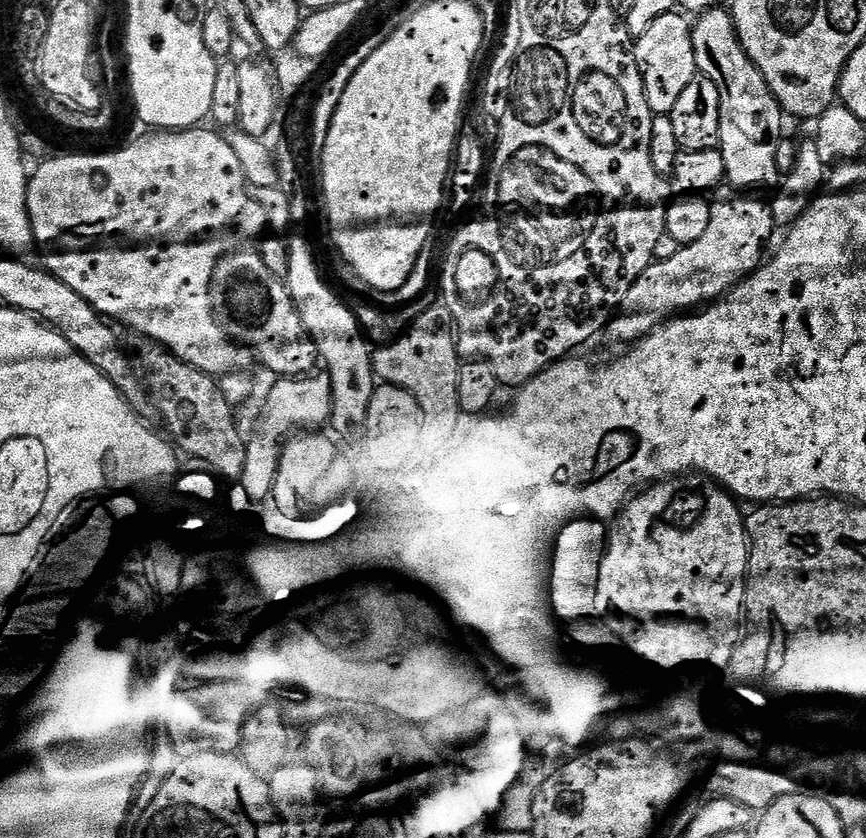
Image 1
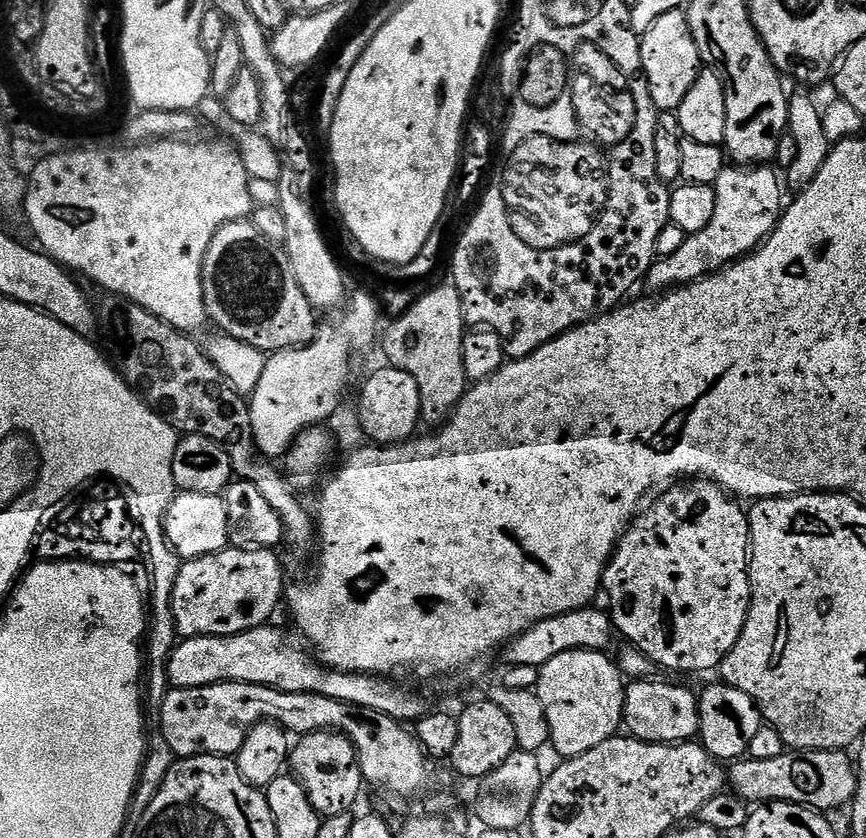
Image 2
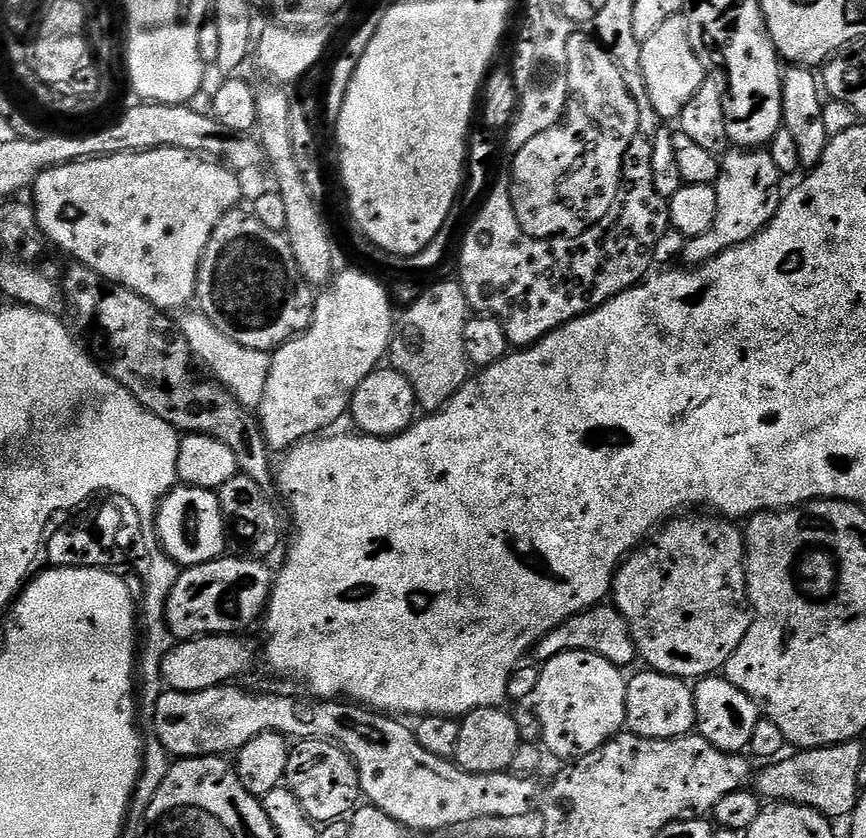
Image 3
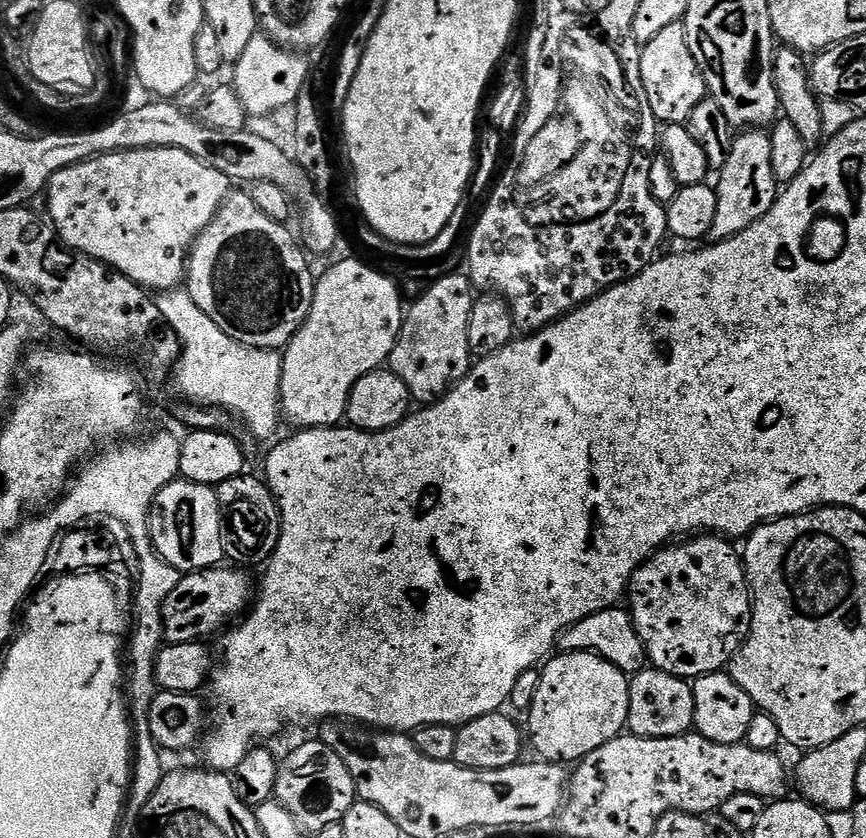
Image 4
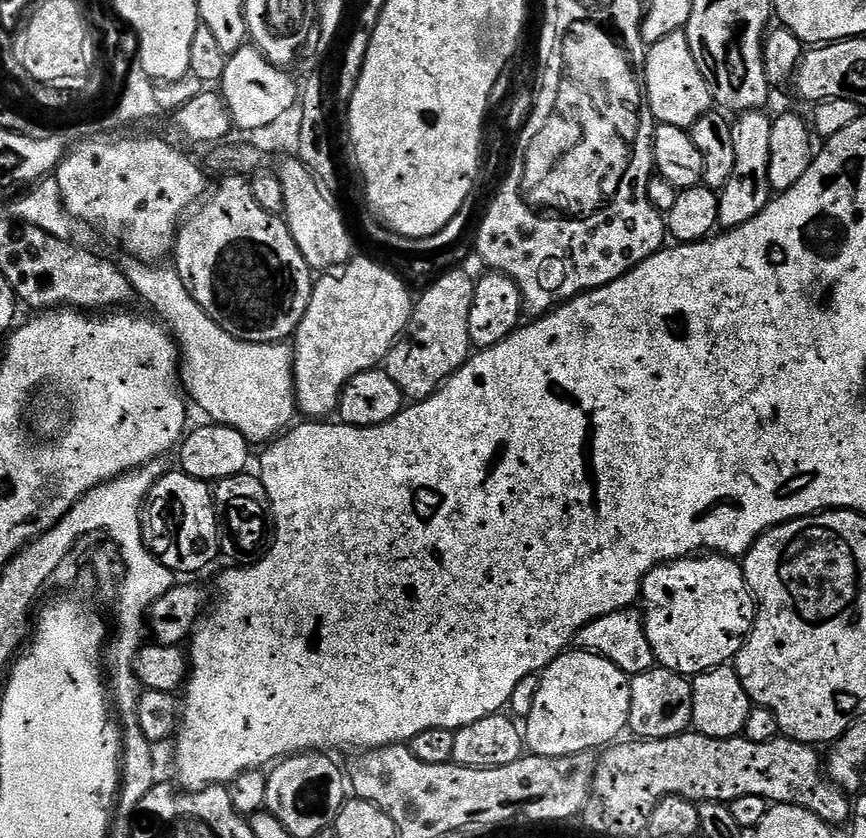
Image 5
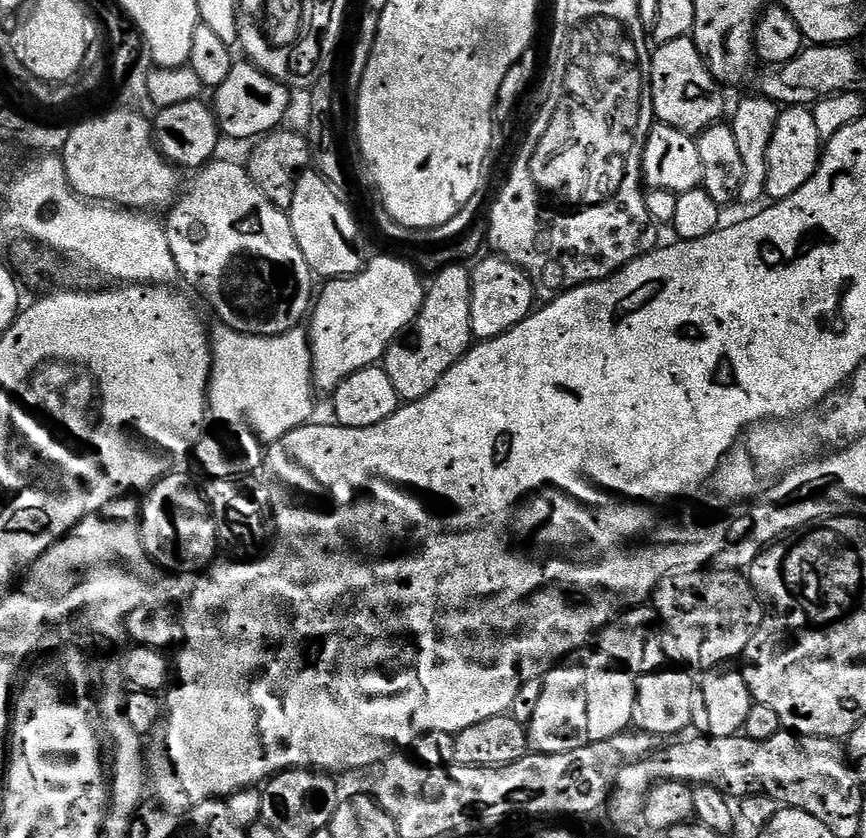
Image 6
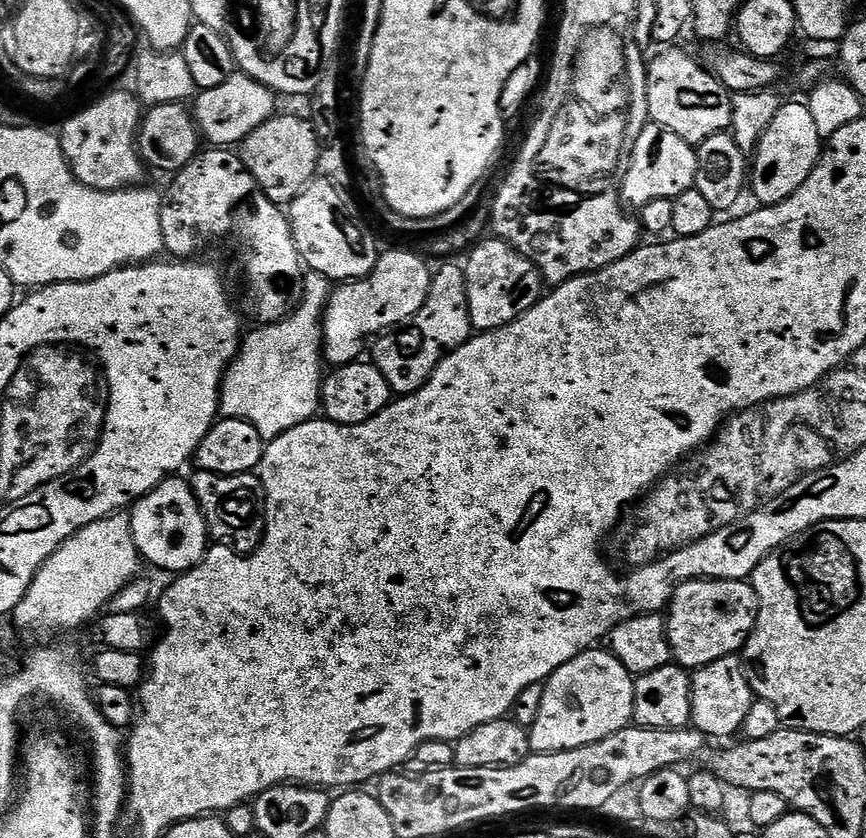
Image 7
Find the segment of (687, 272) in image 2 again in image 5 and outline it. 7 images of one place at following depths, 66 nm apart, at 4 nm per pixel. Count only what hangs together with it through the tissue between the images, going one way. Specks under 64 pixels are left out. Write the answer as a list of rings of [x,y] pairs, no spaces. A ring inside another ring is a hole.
[[[764,110],[742,112],[732,120],[734,174],[728,185],[719,193],[718,214],[721,229],[737,228],[750,222],[750,218],[762,214],[768,201],[773,199],[774,193],[770,186],[770,130],[773,117],[767,116],[766,113]]]

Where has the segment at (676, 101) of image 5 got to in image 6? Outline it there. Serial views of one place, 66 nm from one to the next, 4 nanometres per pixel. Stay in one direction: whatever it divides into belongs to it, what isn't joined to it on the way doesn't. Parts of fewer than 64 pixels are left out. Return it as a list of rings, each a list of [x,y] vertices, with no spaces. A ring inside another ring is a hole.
[[[691,36],[659,45],[650,56],[650,95],[655,119],[689,134],[699,134],[724,116],[724,92],[707,63],[700,57]]]

